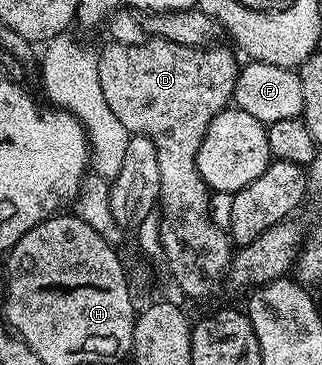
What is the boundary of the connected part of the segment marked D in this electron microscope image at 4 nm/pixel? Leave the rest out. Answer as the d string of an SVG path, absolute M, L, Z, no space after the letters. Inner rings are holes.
M146 38L139 45L107 44L97 56L99 86L103 86L103 98L107 98L107 106L111 106L115 118L123 122L127 131L135 136L151 138L151 142L155 142L155 152L159 154L159 217L163 260L169 263L173 271L171 280L179 284L186 298L190 301L205 300L226 279L231 259L231 237L210 216L211 193L197 169L197 155L203 134L207 134L207 126L211 126L211 118L230 107L239 60L227 49L218 46L192 48L179 42L156 38Z

